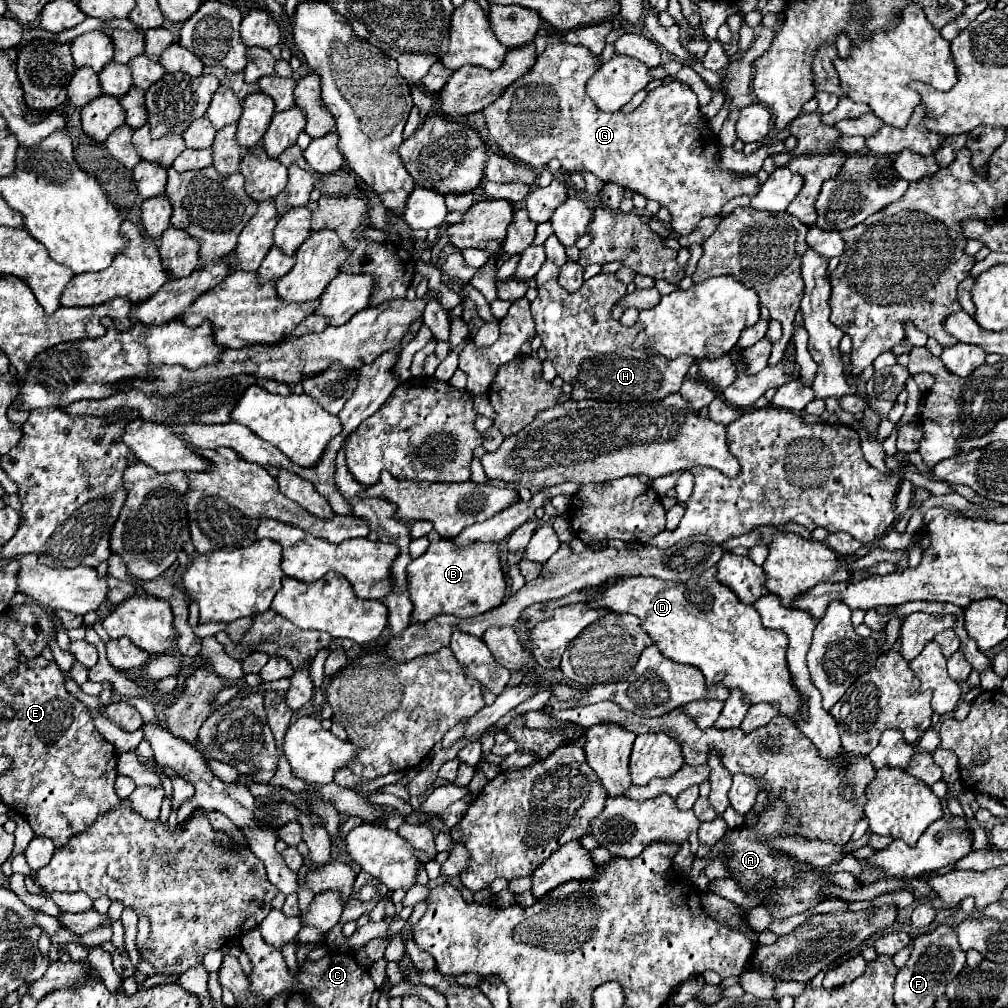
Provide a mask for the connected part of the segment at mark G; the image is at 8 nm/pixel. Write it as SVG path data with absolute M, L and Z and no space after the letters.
M548 42L546 50L538 56L534 68L512 82L504 94L482 110L486 126L494 142L514 158L530 164L532 168L544 168L552 158L558 158L564 170L586 168L602 182L616 182L632 192L646 196L648 200L658 200L672 214L672 228L678 234L690 234L698 222L706 216L718 216L722 206L736 196L756 196L760 192L760 182L756 174L736 174L720 168L720 142L712 134L708 122L700 114L698 98L692 88L684 82L670 82L668 86L658 86L648 92L644 102L632 112L600 112L584 90L588 76L596 72L600 60L584 46L570 46L562 42Z

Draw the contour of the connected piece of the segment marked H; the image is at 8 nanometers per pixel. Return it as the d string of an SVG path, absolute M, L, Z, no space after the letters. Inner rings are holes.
M546 260L534 278L538 282L538 298L530 304L530 308L532 308L532 318L536 322L536 334L542 338L542 344L558 376L564 382L572 384L574 400L594 398L594 400L612 400L612 402L648 402L680 390L680 384L692 364L692 358L678 356L676 360L656 360L656 356L648 354L646 350L632 348L642 326L639 322L630 327L624 326L622 322L612 318L614 302L626 292L626 286L620 280L616 280L614 274L594 276L586 280L580 286L580 290L574 294L564 292L564 288L558 284L558 266L552 264L552 260Z

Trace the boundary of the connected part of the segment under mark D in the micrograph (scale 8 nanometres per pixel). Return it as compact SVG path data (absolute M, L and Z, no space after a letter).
M712 568L704 572L704 576L684 584L660 578L628 576L606 586L604 596L600 600L590 600L588 606L604 606L612 612L636 614L660 652L678 664L700 668L708 686L714 686L714 678L724 674L722 684L726 688L742 690L744 702L776 702L782 716L790 720L794 720L794 716L802 716L808 720L806 698L794 686L788 670L788 636L780 630L764 628L758 612L740 602L730 588L714 580L714 574L716 572Z

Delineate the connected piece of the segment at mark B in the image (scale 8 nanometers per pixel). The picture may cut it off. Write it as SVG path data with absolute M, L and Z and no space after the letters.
M440 538L432 542L426 554L408 564L408 592L414 604L412 622L426 622L438 614L452 614L458 618L470 618L482 614L494 606L500 606L506 594L506 578L500 564L498 542L476 542L476 544L452 544L452 538Z

